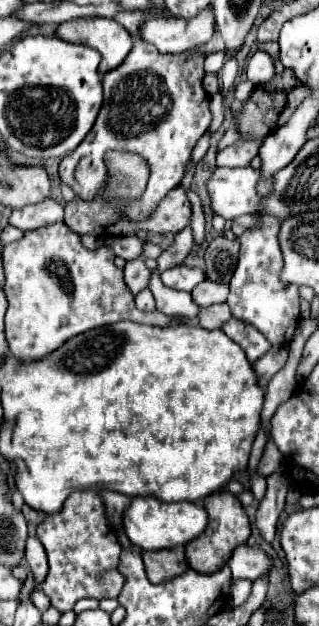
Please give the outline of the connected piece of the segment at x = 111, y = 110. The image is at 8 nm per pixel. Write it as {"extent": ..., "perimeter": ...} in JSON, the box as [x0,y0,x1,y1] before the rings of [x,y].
{"extent":[60,37,210,221],"perimeter":[[[136,37],[134,39],[134,47],[128,53],[128,57],[124,59],[124,63],[120,67],[116,67],[114,71],[104,75],[104,105],[102,111],[94,123],[94,127],[90,129],[90,135],[86,135],[86,139],[72,151],[68,153],[62,163],[60,163],[60,177],[62,183],[66,183],[76,197],[84,199],[84,201],[92,201],[96,197],[100,197],[100,193],[106,189],[108,183],[108,167],[104,161],[104,153],[106,151],[130,151],[140,155],[150,169],[150,179],[146,185],[140,199],[125,202],[120,200],[118,207],[131,221],[143,221],[150,217],[154,212],[156,203],[174,187],[180,185],[182,175],[184,175],[184,167],[190,159],[190,153],[196,145],[196,141],[206,133],[208,125],[210,125],[210,109],[208,109],[208,95],[202,87],[202,59],[204,55],[188,51],[188,53],[160,53],[156,47],[152,47],[150,43],[146,43],[144,39]]]}

